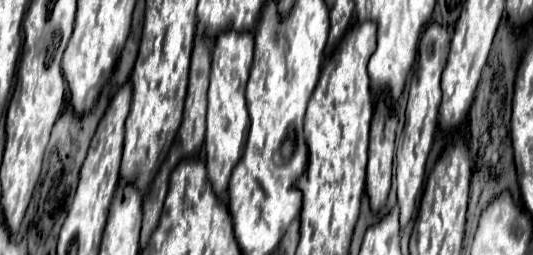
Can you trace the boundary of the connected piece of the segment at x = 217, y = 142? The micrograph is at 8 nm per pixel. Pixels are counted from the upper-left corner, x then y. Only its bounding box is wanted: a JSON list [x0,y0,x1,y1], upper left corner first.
[204,32,254,196]

